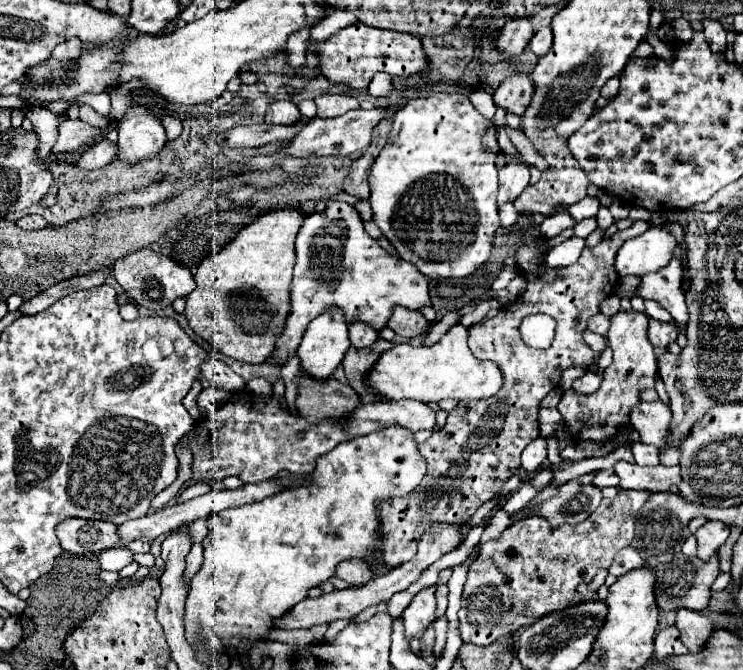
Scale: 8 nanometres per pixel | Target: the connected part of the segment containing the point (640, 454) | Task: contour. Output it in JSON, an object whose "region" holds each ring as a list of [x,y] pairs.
{"region":[[[633,443],[633,455],[637,465],[659,465],[659,449],[655,445]]]}

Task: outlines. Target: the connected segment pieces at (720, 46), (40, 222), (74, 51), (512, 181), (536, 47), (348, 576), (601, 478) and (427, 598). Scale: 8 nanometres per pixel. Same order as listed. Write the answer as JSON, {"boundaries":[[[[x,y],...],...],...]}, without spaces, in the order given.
{"boundaries":[[[[705,19],[703,21],[703,33],[705,33],[705,39],[711,47],[711,51],[715,53],[725,53],[727,49],[727,41],[725,41],[725,29],[721,27],[719,21],[711,21],[711,19]]],[[[27,215],[27,217],[23,217],[23,219],[19,219],[17,221],[17,225],[21,227],[21,229],[45,229],[49,223],[41,217],[41,215]]],[[[71,37],[71,39],[65,39],[63,43],[59,43],[51,55],[53,55],[55,59],[71,61],[71,59],[77,59],[77,57],[79,57],[81,47],[83,47],[83,43],[81,43],[77,37]]],[[[511,159],[505,167],[499,169],[499,197],[497,203],[515,201],[529,183],[529,163]]],[[[541,27],[529,41],[529,49],[537,55],[537,57],[543,57],[553,45],[553,33],[551,33],[551,27]]],[[[347,559],[339,565],[337,569],[337,577],[341,577],[343,581],[347,581],[349,585],[365,585],[371,579],[375,579],[375,573],[369,569],[369,565],[365,561],[357,561],[357,559]]],[[[609,469],[609,471],[597,471],[597,475],[595,475],[595,479],[593,479],[593,485],[595,487],[599,487],[599,489],[603,489],[603,487],[607,487],[607,485],[617,485],[619,481],[617,481],[619,477]]],[[[427,587],[415,595],[411,605],[403,613],[407,639],[419,639],[425,633],[425,629],[435,621],[435,605],[435,587]]]]}

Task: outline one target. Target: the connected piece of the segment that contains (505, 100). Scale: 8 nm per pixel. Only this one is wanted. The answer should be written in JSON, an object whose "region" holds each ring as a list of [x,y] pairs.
{"region":[[[515,73],[497,87],[497,91],[493,93],[493,101],[507,113],[515,113],[521,117],[527,111],[527,105],[531,103],[531,95],[533,95],[531,77],[525,73]]]}

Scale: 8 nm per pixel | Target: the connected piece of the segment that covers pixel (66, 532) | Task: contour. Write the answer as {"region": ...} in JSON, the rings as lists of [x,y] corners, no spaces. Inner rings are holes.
{"region":[[[67,519],[57,527],[57,537],[61,549],[73,555],[87,555],[95,551],[105,551],[119,543],[117,527],[107,521],[87,521],[87,519]]]}

